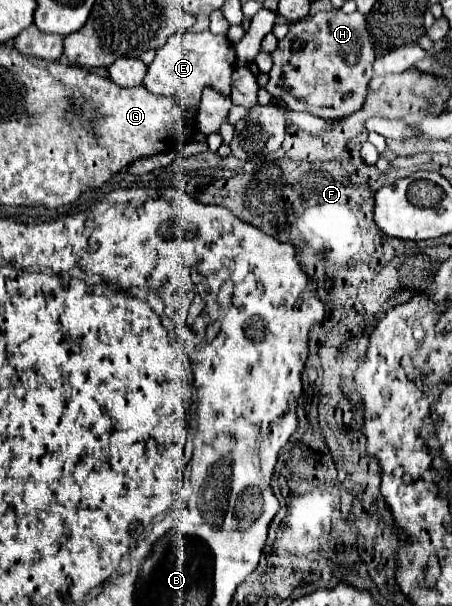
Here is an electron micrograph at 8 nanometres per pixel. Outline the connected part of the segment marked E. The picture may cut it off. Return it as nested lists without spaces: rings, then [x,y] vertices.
[[[192,30],[176,32],[168,38],[168,42],[156,50],[154,62],[148,66],[148,74],[144,78],[144,88],[148,88],[152,94],[160,96],[176,96],[180,98],[180,104],[186,108],[196,106],[200,102],[200,94],[204,86],[212,86],[220,90],[222,94],[230,94],[230,74],[236,66],[236,54],[234,46],[228,44],[226,36],[216,36],[210,30],[204,30],[200,34]]]

